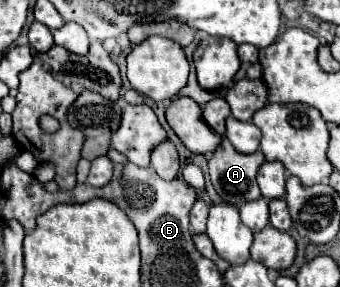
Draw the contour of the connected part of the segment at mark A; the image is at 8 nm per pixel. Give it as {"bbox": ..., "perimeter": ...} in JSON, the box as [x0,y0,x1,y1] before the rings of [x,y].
{"bbox":[208,138,264,208],"perimeter":[[[224,138],[214,156],[208,160],[212,186],[224,202],[236,208],[258,200],[262,194],[256,184],[256,174],[262,162],[264,156],[260,150],[254,154],[242,154],[234,150],[228,138]]]}

